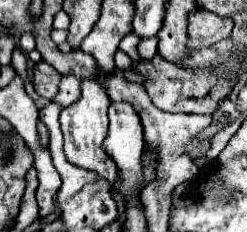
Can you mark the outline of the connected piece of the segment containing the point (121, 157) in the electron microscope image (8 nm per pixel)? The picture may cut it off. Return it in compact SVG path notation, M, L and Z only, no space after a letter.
M114 102L108 108L108 118L110 118L110 130L108 136L104 140L104 150L108 152L108 156L116 162L116 166L120 168L120 176L122 176L122 196L126 200L132 200L132 194L138 194L140 180L142 180L142 148L144 148L144 128L140 124L140 118L136 114L136 110L126 104L126 102Z

